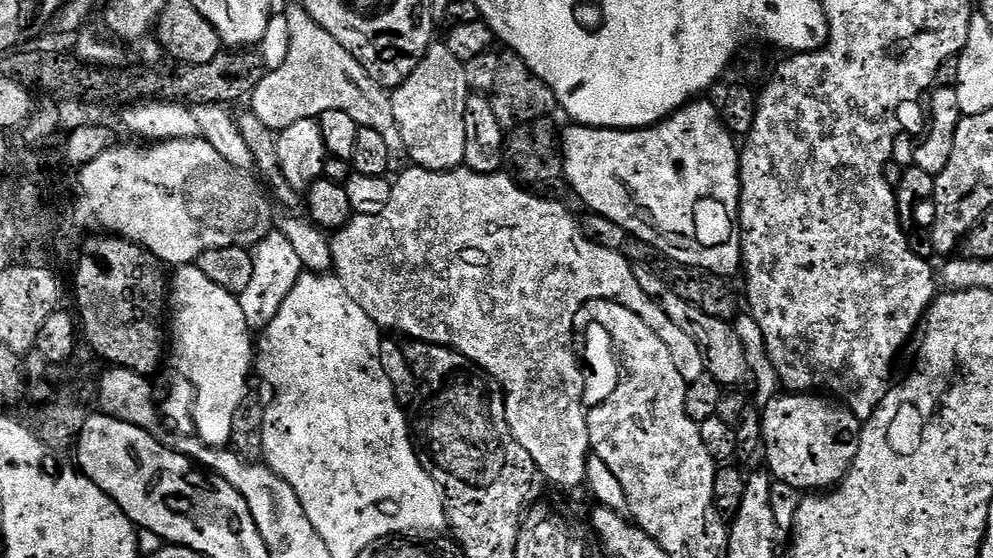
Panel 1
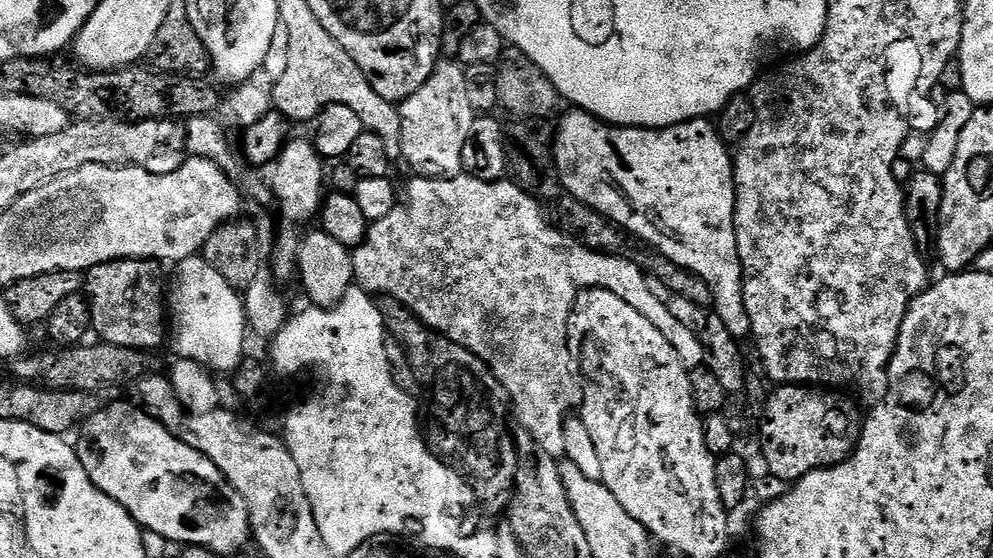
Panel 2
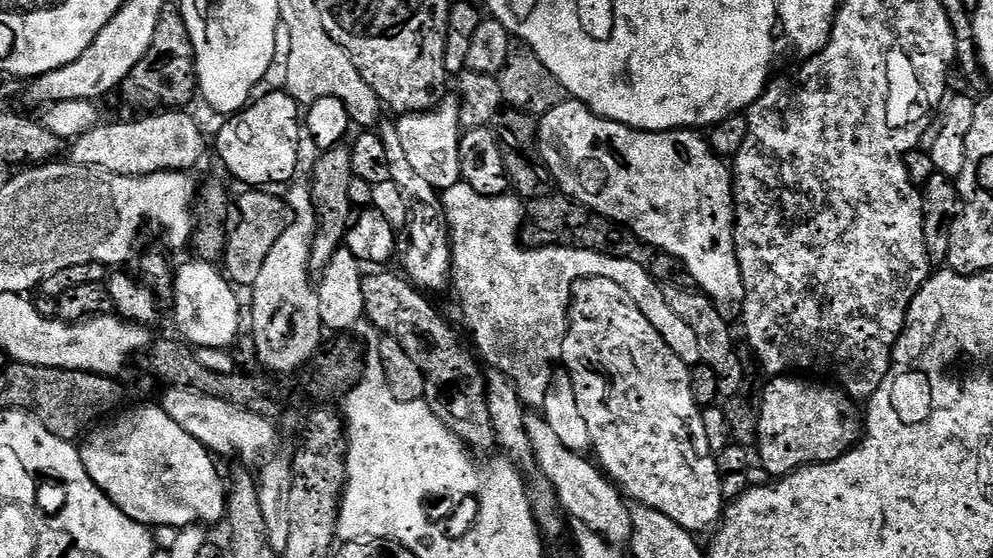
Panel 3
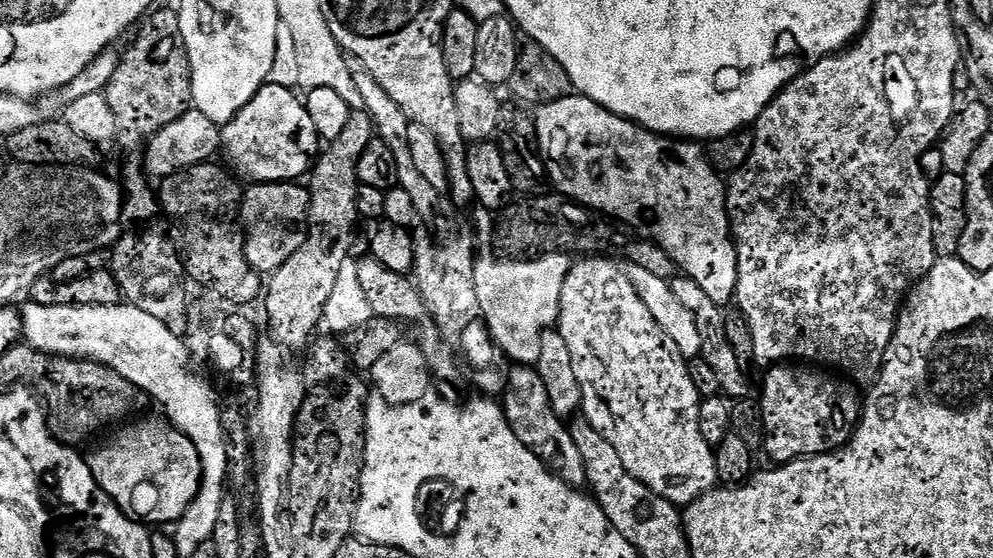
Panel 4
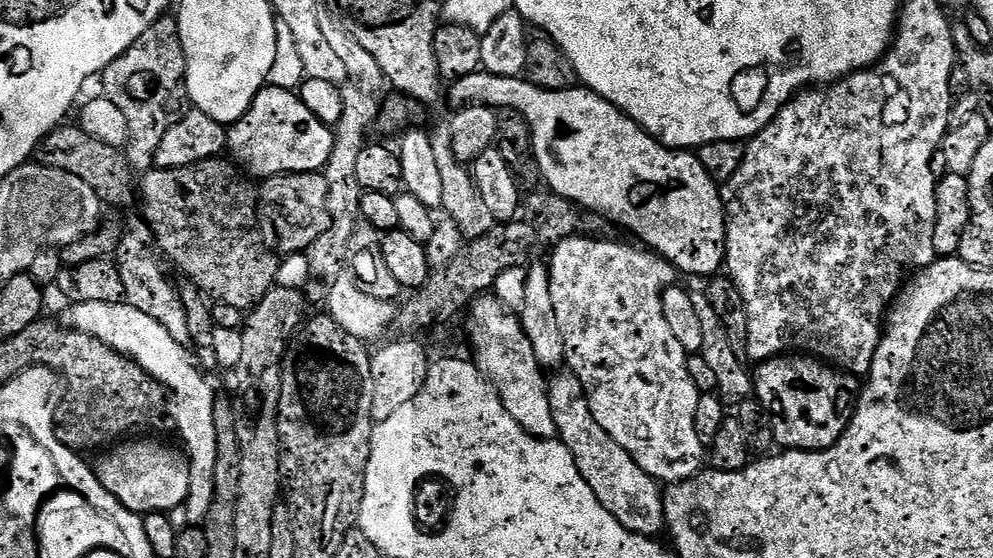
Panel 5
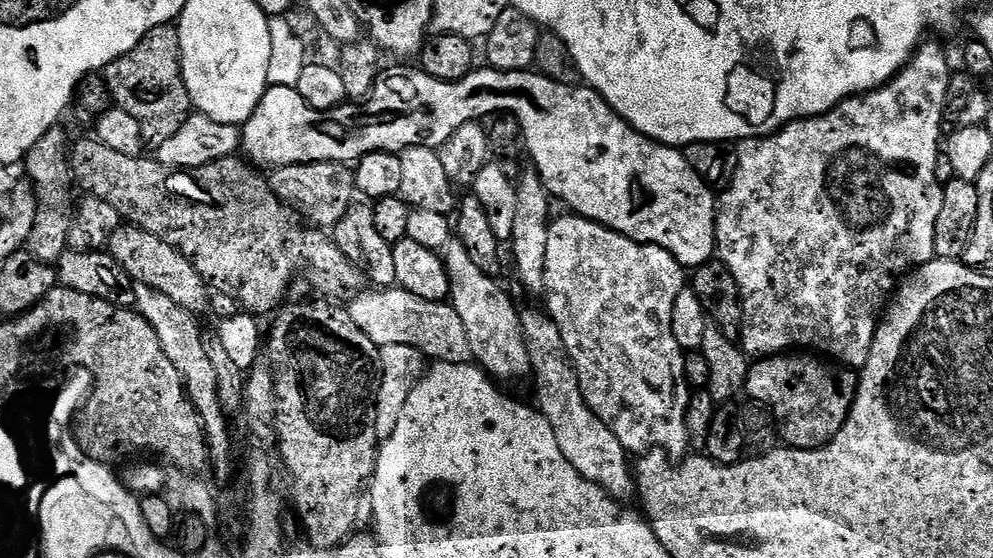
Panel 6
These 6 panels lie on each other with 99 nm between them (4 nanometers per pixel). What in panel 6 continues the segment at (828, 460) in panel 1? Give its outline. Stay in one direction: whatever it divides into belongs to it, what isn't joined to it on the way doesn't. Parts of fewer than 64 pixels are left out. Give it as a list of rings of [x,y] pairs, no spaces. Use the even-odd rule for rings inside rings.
[[[777,354],[757,359],[749,367],[746,396],[752,399],[749,401],[767,408],[772,413],[772,419],[775,420],[776,427],[780,429],[780,439],[787,447],[822,448],[825,444],[831,444],[842,430],[842,426],[848,421],[852,404],[856,401],[857,387],[858,376],[851,368],[825,362],[812,354]]]

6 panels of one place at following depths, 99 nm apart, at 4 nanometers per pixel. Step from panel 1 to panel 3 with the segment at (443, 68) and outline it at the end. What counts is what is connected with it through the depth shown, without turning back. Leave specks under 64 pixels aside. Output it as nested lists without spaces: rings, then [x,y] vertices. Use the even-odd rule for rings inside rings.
[[[445,99],[439,108],[430,112],[409,112],[396,120],[398,138],[402,141],[406,158],[425,182],[437,190],[461,183],[460,175],[460,106],[455,99]]]

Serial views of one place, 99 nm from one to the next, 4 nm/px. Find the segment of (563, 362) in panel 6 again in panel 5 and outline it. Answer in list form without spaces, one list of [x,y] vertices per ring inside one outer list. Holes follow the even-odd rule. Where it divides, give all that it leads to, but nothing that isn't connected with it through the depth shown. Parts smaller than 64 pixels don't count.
[[[570,370],[557,371],[548,381],[548,393],[550,394],[550,414],[554,416],[556,436],[560,443],[566,446],[566,450],[570,450],[578,466],[578,474],[582,474],[586,486],[594,490],[594,498],[598,498],[598,502],[602,502],[602,506],[606,506],[606,510],[610,510],[610,514],[614,514],[614,518],[618,518],[618,522],[626,526],[626,530],[639,536],[659,537],[659,532],[665,531],[661,485],[650,474],[646,474],[646,470],[642,470],[642,466],[638,466],[638,462],[634,462],[634,458],[630,458],[630,454],[626,454],[626,450],[622,450],[622,446],[618,446],[618,442],[614,442],[614,438],[610,438],[606,430],[602,430],[602,426],[598,426],[580,379]]]

